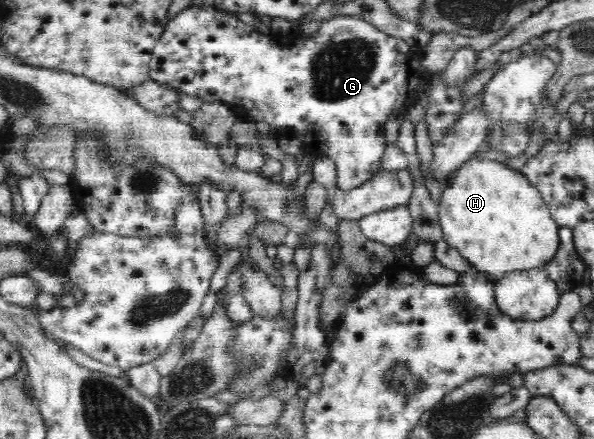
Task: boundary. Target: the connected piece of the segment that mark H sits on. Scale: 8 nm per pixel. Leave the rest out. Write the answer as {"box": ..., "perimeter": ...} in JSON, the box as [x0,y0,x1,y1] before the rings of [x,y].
{"box":[438,156,559,281],"perimeter":[[[473,156],[449,176],[448,184],[442,189],[438,209],[444,240],[452,248],[460,251],[469,266],[476,267],[476,270],[484,273],[489,281],[502,280],[512,272],[528,272],[531,268],[543,268],[558,250],[559,225],[553,220],[540,192],[521,176],[520,172],[515,172],[506,163],[490,160],[489,156]]]}

